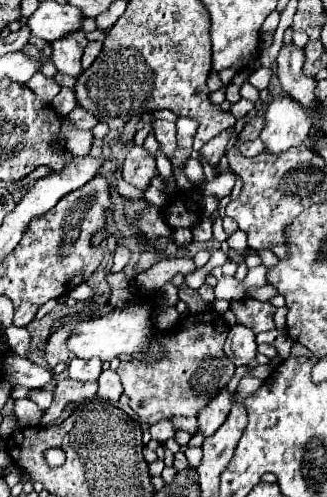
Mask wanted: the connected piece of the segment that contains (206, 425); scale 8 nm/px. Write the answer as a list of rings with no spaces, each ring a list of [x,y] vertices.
[[[222,389],[200,413],[198,413],[198,431],[204,437],[210,437],[218,431],[218,427],[226,421],[228,413],[230,413],[230,393],[226,389]]]

